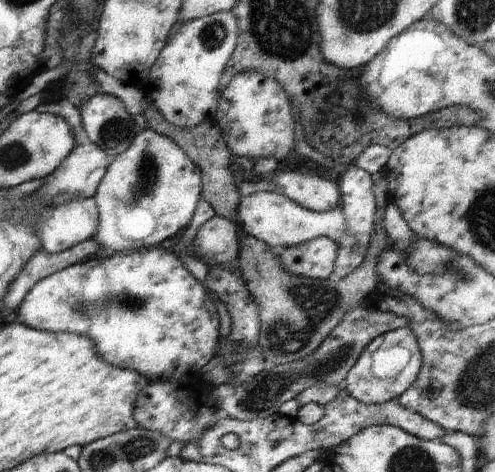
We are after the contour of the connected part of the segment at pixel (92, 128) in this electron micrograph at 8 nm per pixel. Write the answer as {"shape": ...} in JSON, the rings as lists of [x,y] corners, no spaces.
{"shape":[[[95,93],[78,106],[82,127],[92,143],[109,152],[114,159],[124,153],[137,135],[134,115],[127,113],[124,103],[108,93]]]}

